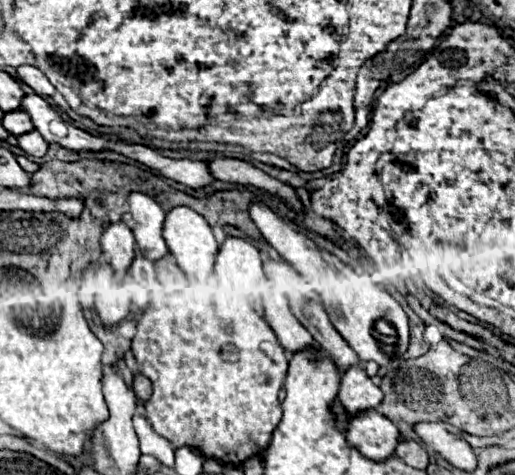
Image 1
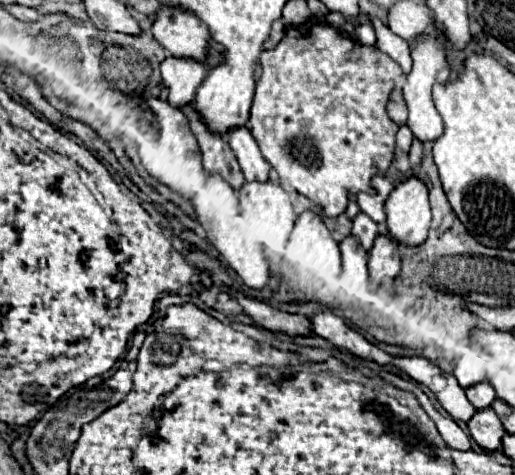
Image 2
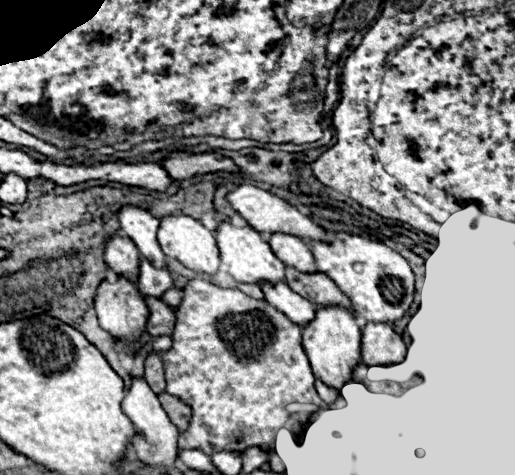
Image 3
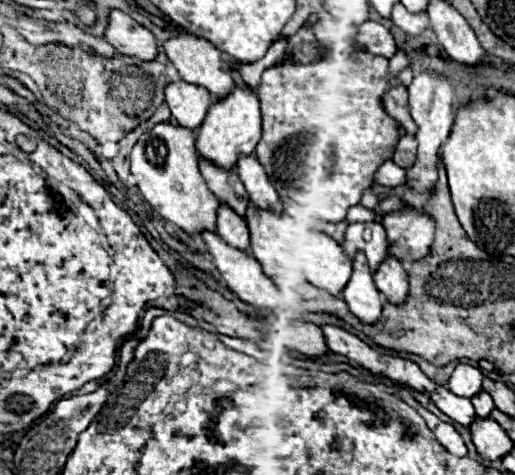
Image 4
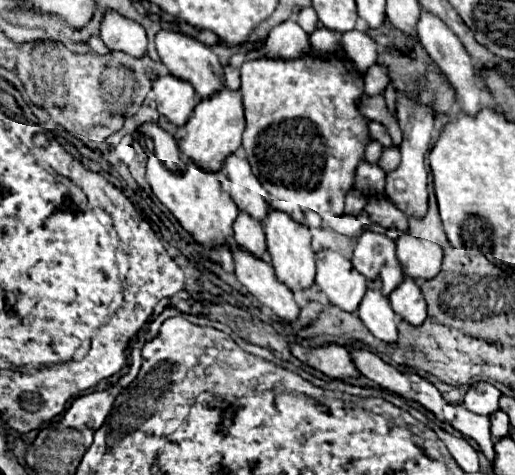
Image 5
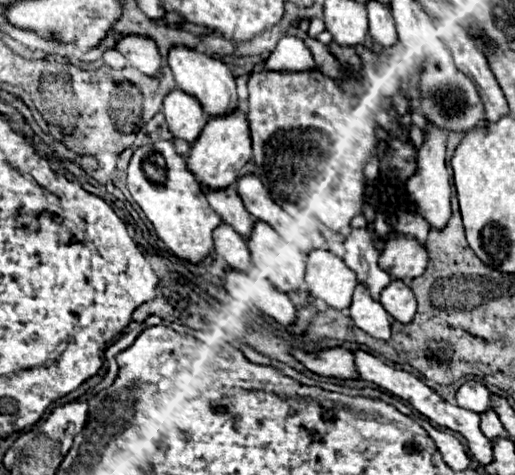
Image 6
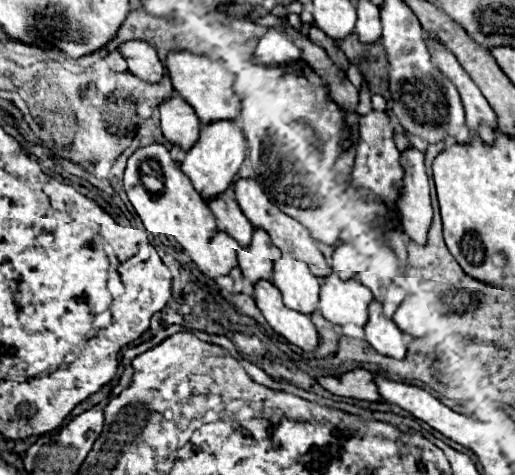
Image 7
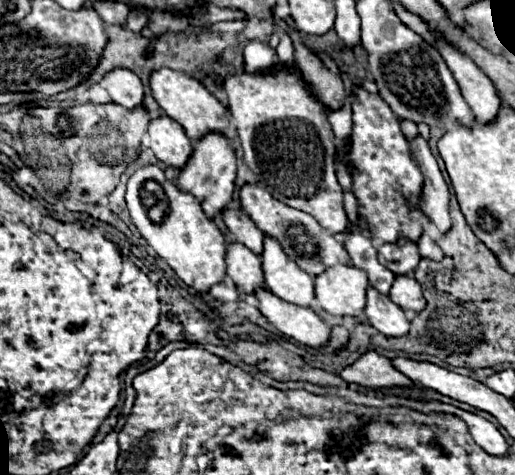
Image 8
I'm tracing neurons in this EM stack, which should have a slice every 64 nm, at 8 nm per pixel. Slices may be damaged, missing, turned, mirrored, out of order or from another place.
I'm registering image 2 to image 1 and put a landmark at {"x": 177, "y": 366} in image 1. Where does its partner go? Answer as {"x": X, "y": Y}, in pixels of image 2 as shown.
{"x": 357, "y": 119}

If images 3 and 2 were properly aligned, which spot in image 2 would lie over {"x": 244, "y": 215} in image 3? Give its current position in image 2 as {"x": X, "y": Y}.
{"x": 267, "y": 264}

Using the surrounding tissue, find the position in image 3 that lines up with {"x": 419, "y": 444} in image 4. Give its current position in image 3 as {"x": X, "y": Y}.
{"x": 25, "y": 106}

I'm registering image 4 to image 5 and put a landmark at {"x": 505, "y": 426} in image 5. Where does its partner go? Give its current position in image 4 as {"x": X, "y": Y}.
{"x": 491, "y": 416}

